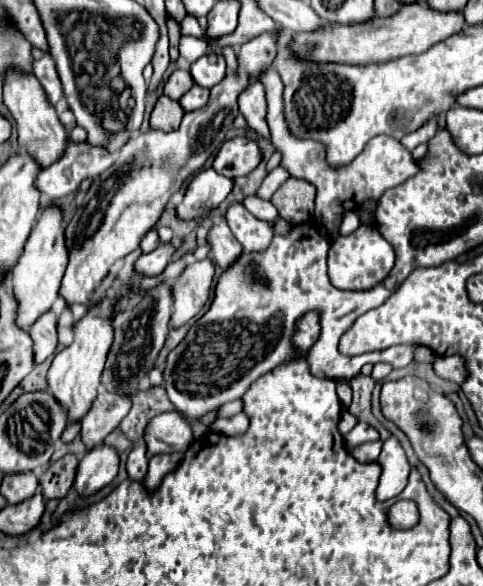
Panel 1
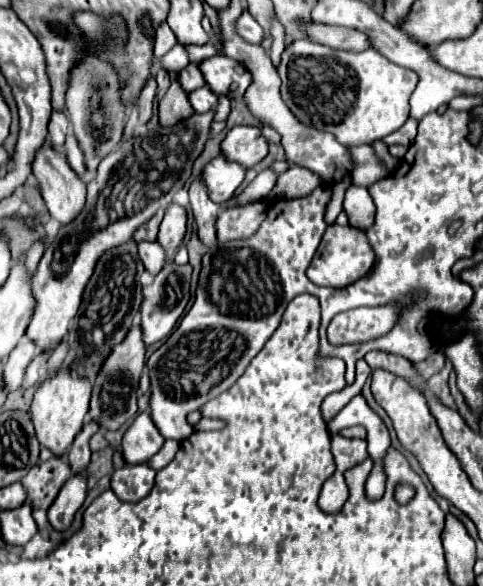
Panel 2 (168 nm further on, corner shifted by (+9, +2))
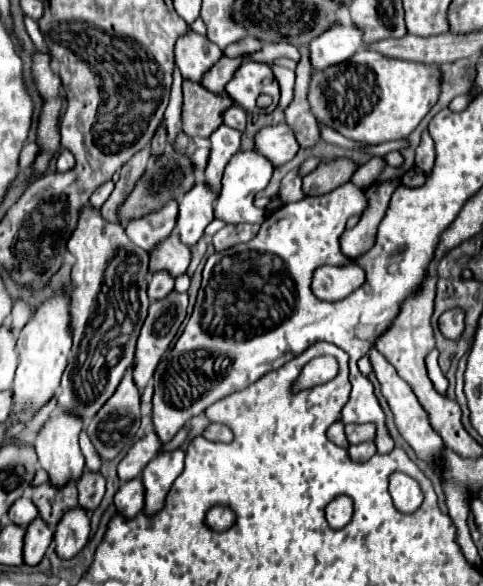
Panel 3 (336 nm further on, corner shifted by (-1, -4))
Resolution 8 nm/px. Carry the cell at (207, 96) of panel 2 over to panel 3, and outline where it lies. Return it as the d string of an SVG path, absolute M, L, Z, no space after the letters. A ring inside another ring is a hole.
M234 104L232 108L226 110L226 114L224 114L224 124L230 126L230 128L234 128L234 130L244 132L244 128L246 128L246 116L248 116L246 110L240 108L238 104Z

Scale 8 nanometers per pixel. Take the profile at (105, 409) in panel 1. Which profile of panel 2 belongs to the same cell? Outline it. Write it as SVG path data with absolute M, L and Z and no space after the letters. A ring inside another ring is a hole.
M88 420L84 428L76 434L74 444L68 452L68 462L72 466L72 472L84 472L90 462L90 438L100 430L100 424L94 420Z

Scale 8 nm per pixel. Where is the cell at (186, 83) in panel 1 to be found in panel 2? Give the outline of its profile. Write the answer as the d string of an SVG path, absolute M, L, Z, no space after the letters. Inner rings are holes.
M188 64L186 68L182 68L178 72L178 80L180 80L178 84L182 86L184 92L196 90L196 88L200 88L200 86L206 84L204 78L202 78L202 74L200 74L200 70L198 70L198 64Z

